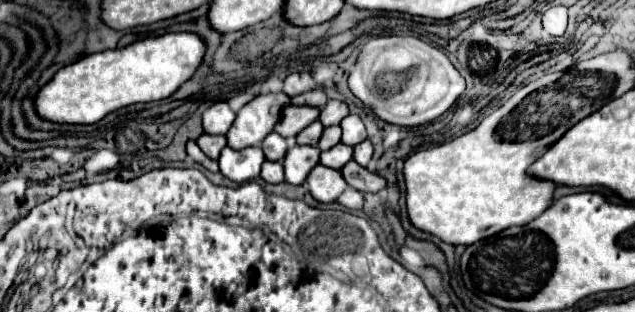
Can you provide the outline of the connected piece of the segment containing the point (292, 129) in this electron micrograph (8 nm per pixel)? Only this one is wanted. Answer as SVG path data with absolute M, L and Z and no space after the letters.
M289 105L283 109L281 121L275 125L275 131L283 137L295 137L299 131L309 127L315 119L319 119L319 113L321 111L317 107Z

